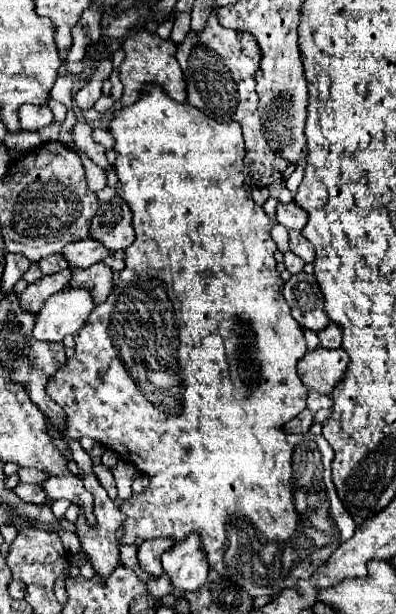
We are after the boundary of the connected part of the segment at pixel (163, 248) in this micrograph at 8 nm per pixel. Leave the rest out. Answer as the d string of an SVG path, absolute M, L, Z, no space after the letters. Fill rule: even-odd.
M159 85L145 87L139 101L131 107L123 107L115 113L115 119L111 121L111 135L115 137L115 151L119 151L115 161L115 171L119 177L119 183L115 187L115 193L123 197L133 213L133 229L135 229L135 241L131 247L125 249L125 269L121 271L121 283L113 287L111 295L105 303L97 305L91 315L89 323L77 331L75 337L75 355L67 359L65 367L61 367L47 383L47 395L65 411L65 431L59 433L53 423L47 421L47 431L51 439L79 439L79 437L91 437L93 441L99 441L101 445L113 449L119 453L119 457L133 463L139 471L149 475L149 485L143 493L131 495L127 501L119 505L119 509L127 515L123 523L123 535L119 539L121 545L135 543L137 537L143 541L149 539L165 539L171 537L175 543L183 541L185 535L197 533L201 537L201 549L207 555L209 567L217 571L219 575L235 581L241 585L241 589L249 591L251 597L261 595L277 595L287 587L295 587L299 579L309 579L317 567L321 567L327 557L337 549L337 543L347 541L355 531L355 521L351 513L345 509L341 499L335 493L335 507L329 503L329 533L317 531L311 527L311 531L299 531L303 527L301 513L295 507L295 493L307 491L309 495L315 493L311 487L317 487L323 477L331 477L331 461L333 461L333 449L329 443L301 443L299 437L287 435L283 431L283 425L291 421L295 415L299 415L307 407L307 387L301 383L297 375L297 363L301 355L307 353L307 343L303 337L303 331L299 323L291 317L289 305L285 303L285 297L281 295L283 279L275 269L273 253L277 251L275 241L271 239L271 227L273 223L265 215L263 207L255 205L255 201L249 197L249 193L243 187L243 179L247 177L247 167L243 163L245 149L243 149L243 137L241 127L233 123L217 123L211 117L203 115L199 109L189 107L189 103L177 103L173 101ZM241 519L241 527L229 529L231 521Z

